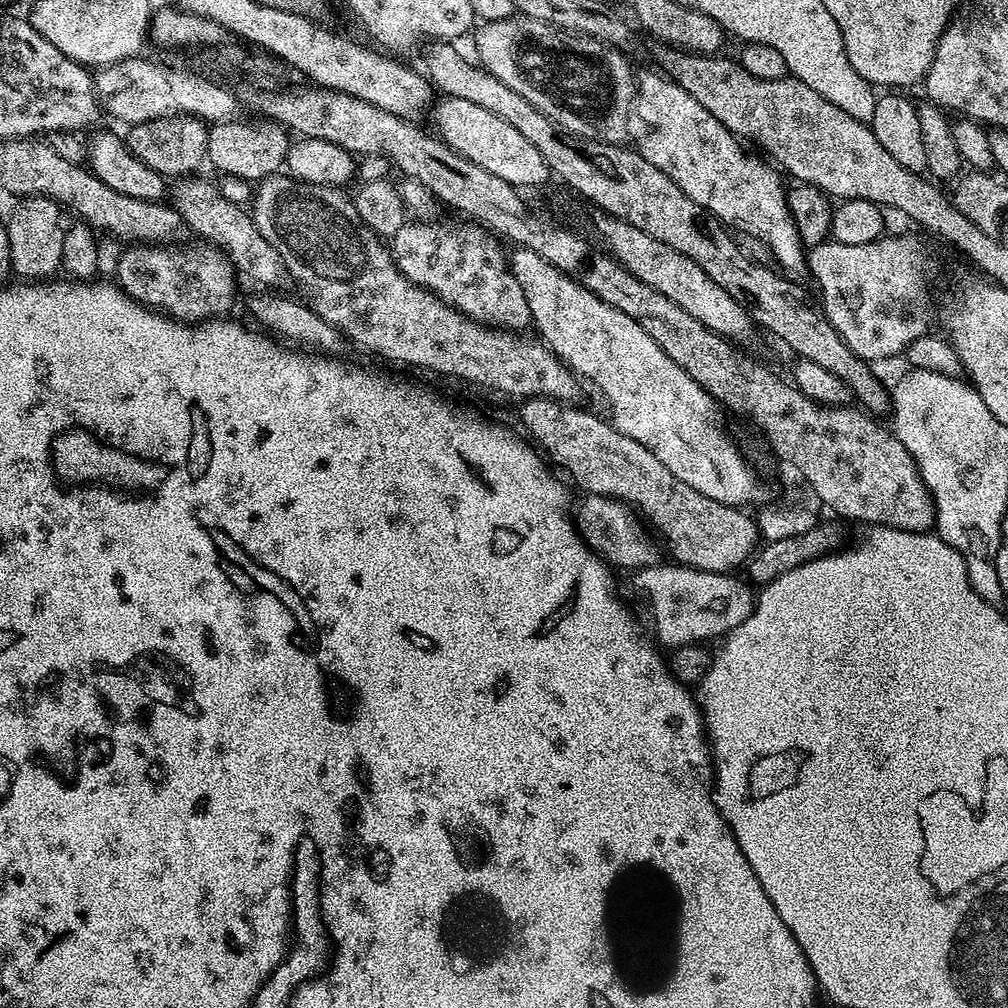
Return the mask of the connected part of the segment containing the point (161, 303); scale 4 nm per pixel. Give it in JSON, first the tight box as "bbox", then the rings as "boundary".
{"bbox":[115,246,238,322],"boundary":[[[128,246],[123,249],[115,279],[126,295],[181,322],[203,322],[229,315],[236,300],[238,273],[227,256],[208,250],[205,256],[175,256],[164,246]]]}

